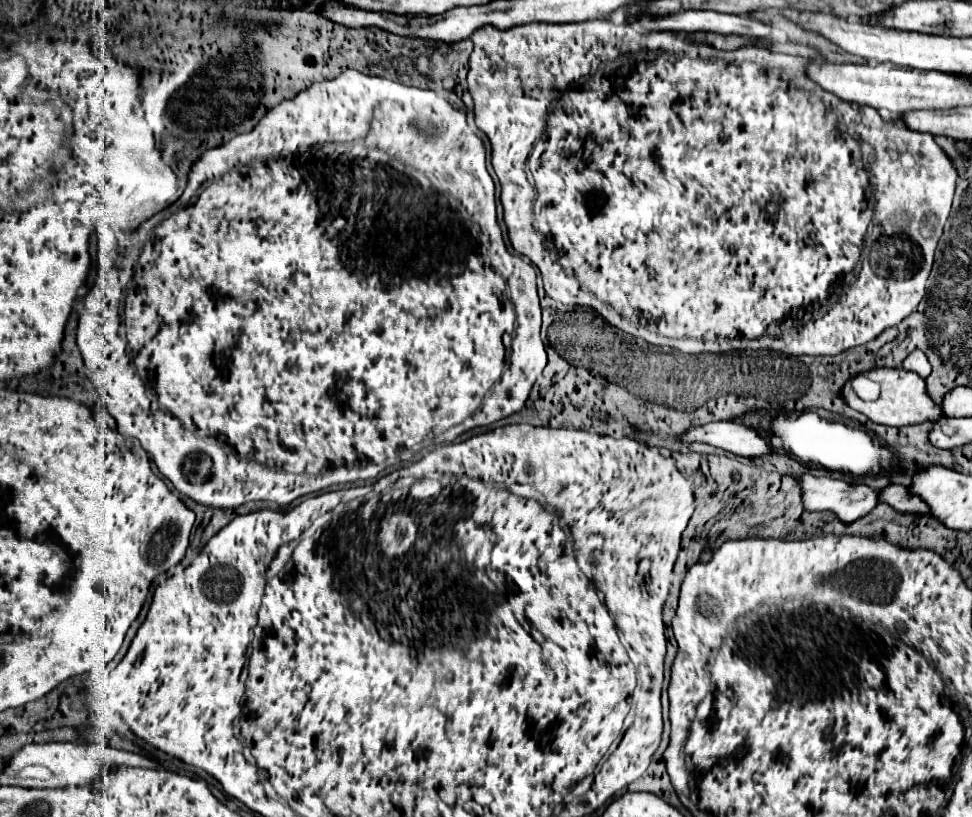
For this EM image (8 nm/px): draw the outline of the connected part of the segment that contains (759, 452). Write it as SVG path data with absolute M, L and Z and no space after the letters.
M718 421L700 427L692 427L682 435L682 441L704 441L740 457L770 455L772 447L754 427L746 427L734 421Z

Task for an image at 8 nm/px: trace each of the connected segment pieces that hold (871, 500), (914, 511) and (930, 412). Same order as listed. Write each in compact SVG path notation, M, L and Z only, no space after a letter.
M810 473L798 479L808 511L832 511L846 525L866 517L878 505L878 493L862 483L850 485L842 479L814 477Z
M888 485L886 489L882 489L880 493L880 501L888 503L890 507L894 507L900 513L910 513L910 515L926 515L930 509L928 505L918 497L912 495L906 487L902 485Z
M876 369L876 371L868 371L864 373L868 379L880 383L882 387L882 393L880 393L880 399L878 401L862 401L854 391L852 391L852 385L850 381L844 385L842 389L842 397L844 401L864 413L868 419L872 419L874 423L880 423L880 425L892 425L892 427L902 427L902 425L920 425L920 423L926 423L926 421L932 421L936 423L938 419L944 417L944 411L940 405L936 405L932 401L932 397L928 395L926 391L926 385L924 385L924 379L918 377L916 373L912 371L904 371L904 369Z

